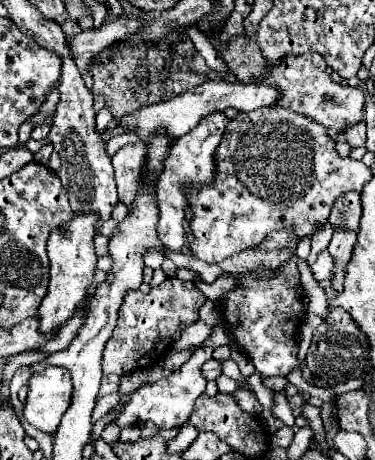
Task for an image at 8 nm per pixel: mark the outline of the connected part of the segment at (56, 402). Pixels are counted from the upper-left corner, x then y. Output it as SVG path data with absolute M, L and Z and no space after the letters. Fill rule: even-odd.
M46 367L30 377L23 418L44 433L54 433L72 397L70 373L64 367Z

